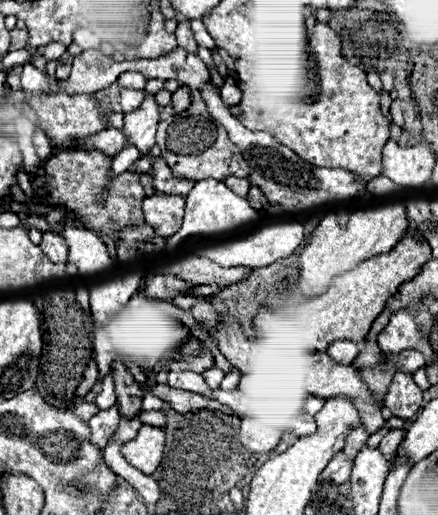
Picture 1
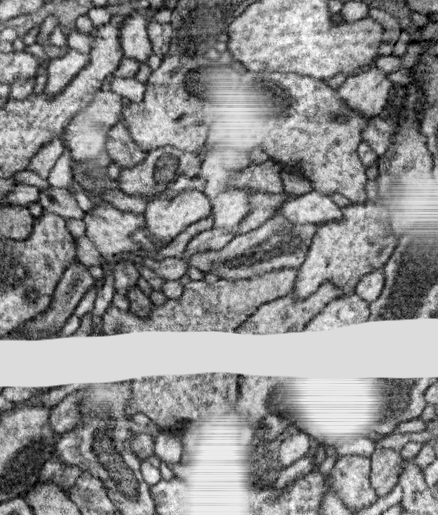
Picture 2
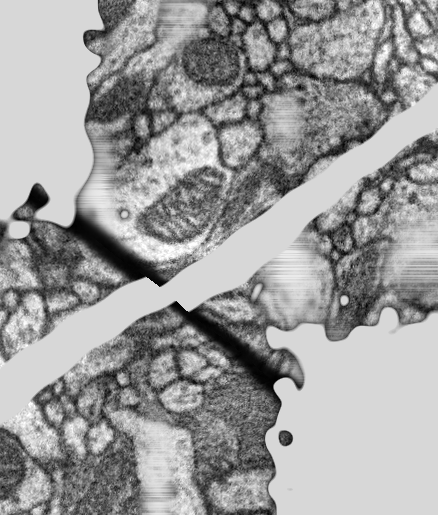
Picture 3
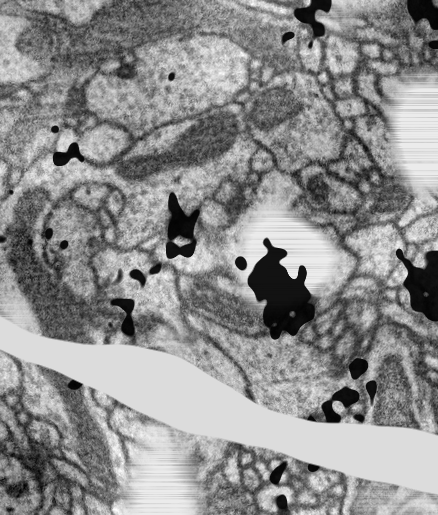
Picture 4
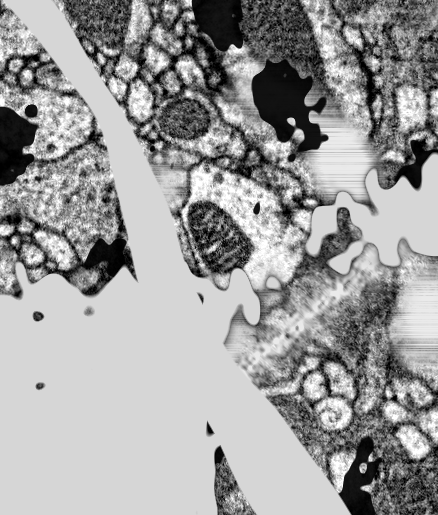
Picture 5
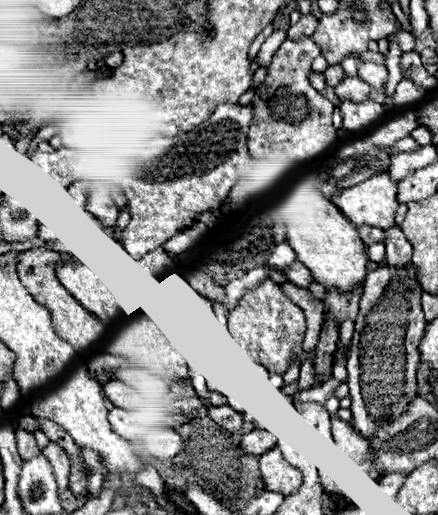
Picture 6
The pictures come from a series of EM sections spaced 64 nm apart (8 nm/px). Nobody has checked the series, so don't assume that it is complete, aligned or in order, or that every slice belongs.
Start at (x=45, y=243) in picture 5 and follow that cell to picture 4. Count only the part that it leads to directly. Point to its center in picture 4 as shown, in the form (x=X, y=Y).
(x=380, y=247)

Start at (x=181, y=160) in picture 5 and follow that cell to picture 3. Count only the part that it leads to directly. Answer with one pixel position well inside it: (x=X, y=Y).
(x=235, y=110)

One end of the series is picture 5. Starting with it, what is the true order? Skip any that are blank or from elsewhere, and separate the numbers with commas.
5, 3, 1, 6, 4, 2

